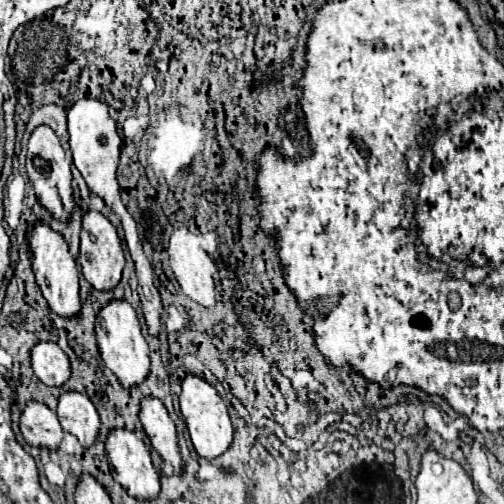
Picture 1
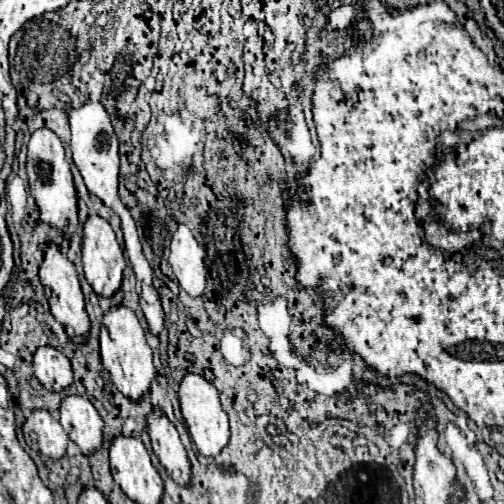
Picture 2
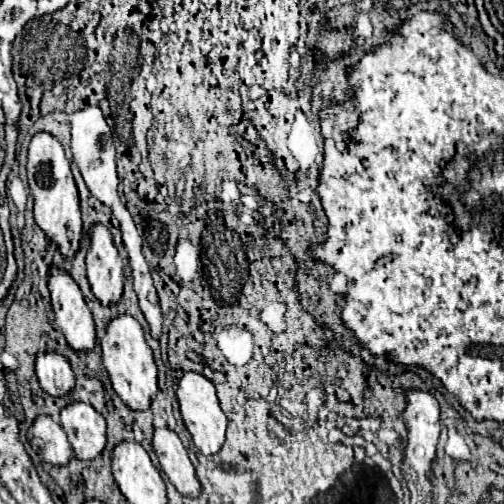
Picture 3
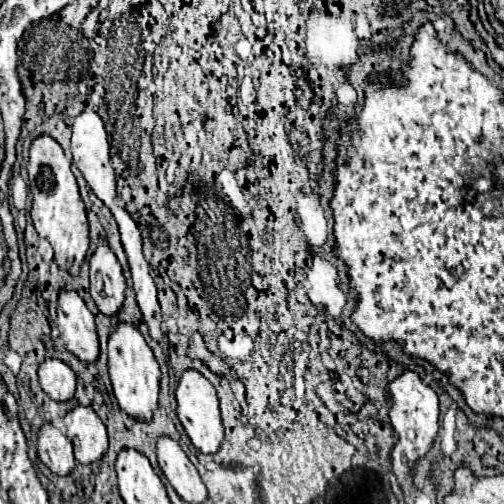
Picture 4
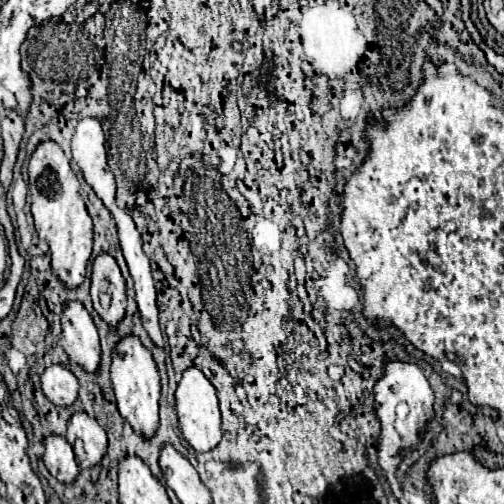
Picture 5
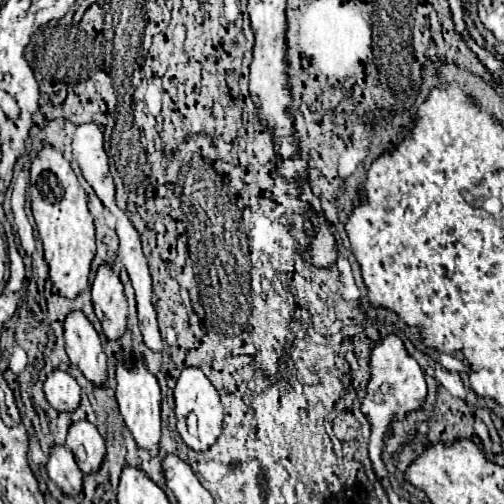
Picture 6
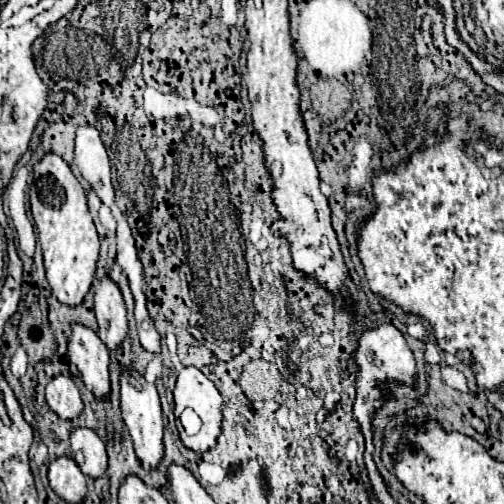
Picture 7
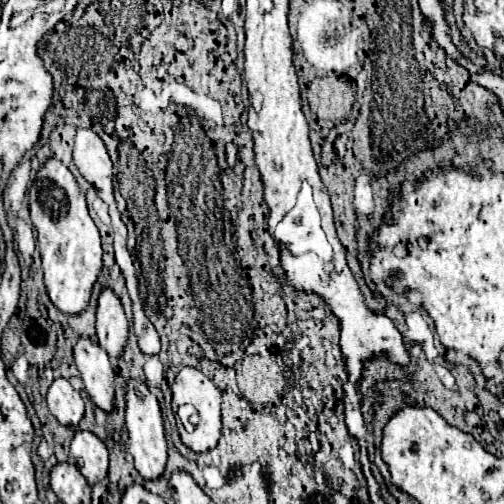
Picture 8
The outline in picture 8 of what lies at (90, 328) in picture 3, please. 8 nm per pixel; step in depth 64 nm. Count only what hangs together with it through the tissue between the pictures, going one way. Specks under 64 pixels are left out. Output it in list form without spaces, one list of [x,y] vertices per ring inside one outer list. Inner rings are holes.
[[[80,336],[74,344],[74,362],[84,390],[92,396],[94,404],[110,412],[114,402],[114,370],[106,350],[98,342],[92,342],[90,336]]]

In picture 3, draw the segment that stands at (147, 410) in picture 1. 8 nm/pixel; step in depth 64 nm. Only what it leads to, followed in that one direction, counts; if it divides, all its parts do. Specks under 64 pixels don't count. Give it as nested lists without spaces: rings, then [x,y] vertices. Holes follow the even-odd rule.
[[[154,428],[152,438],[154,452],[158,456],[158,462],[162,470],[166,472],[168,480],[178,488],[178,492],[186,496],[198,496],[200,494],[200,482],[194,474],[194,466],[188,458],[186,448],[182,446],[182,440],[178,434],[170,428]]]

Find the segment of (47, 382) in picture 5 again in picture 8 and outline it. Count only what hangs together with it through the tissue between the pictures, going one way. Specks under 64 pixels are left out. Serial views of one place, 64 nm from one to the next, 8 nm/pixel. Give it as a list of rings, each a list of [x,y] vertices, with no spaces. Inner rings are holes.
[[[56,378],[48,388],[48,408],[60,424],[74,426],[84,416],[84,400],[66,378]]]

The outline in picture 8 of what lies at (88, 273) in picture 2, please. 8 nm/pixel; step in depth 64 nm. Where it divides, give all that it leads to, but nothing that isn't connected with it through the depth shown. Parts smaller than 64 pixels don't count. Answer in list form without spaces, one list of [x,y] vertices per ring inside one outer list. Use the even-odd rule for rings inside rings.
[[[108,286],[102,288],[98,296],[96,336],[100,346],[108,352],[108,356],[118,358],[122,354],[128,338],[128,320],[120,304],[120,298]]]

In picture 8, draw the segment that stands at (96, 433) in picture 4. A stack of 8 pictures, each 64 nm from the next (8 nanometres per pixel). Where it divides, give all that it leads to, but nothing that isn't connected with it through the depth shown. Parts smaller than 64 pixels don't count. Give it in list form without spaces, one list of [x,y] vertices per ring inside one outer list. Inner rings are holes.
[[[78,430],[72,438],[68,462],[82,472],[88,484],[96,484],[104,480],[108,472],[108,450],[96,434],[88,430]]]

